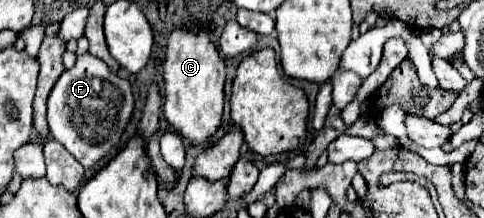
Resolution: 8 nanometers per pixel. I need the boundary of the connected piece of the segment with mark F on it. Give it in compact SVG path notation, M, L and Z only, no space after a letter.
M88 53L78 55L76 65L64 71L48 97L48 127L52 137L84 167L96 169L122 145L122 135L134 111L132 87L114 75L104 61Z

